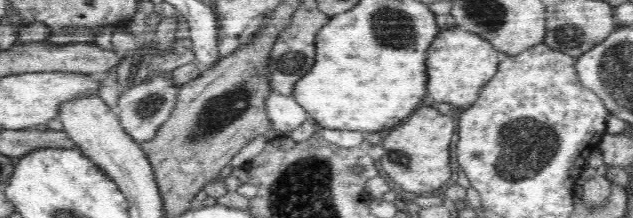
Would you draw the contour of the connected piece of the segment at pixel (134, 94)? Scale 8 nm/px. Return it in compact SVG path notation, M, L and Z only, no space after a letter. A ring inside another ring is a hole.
M151 73L147 82L133 85L122 95L119 95L119 122L125 127L126 133L135 139L135 142L141 143L151 139L159 130L159 126L171 116L178 97L177 90L179 90L179 86L174 84L172 79L165 78L162 73Z

